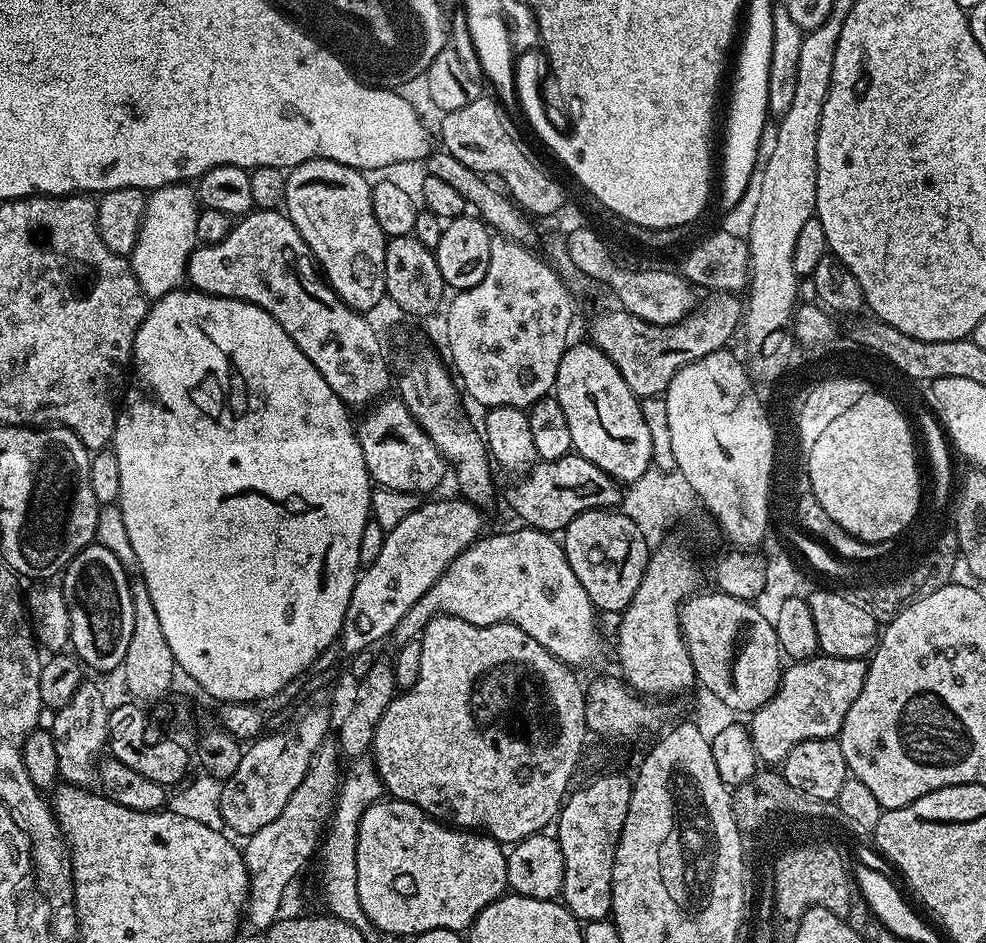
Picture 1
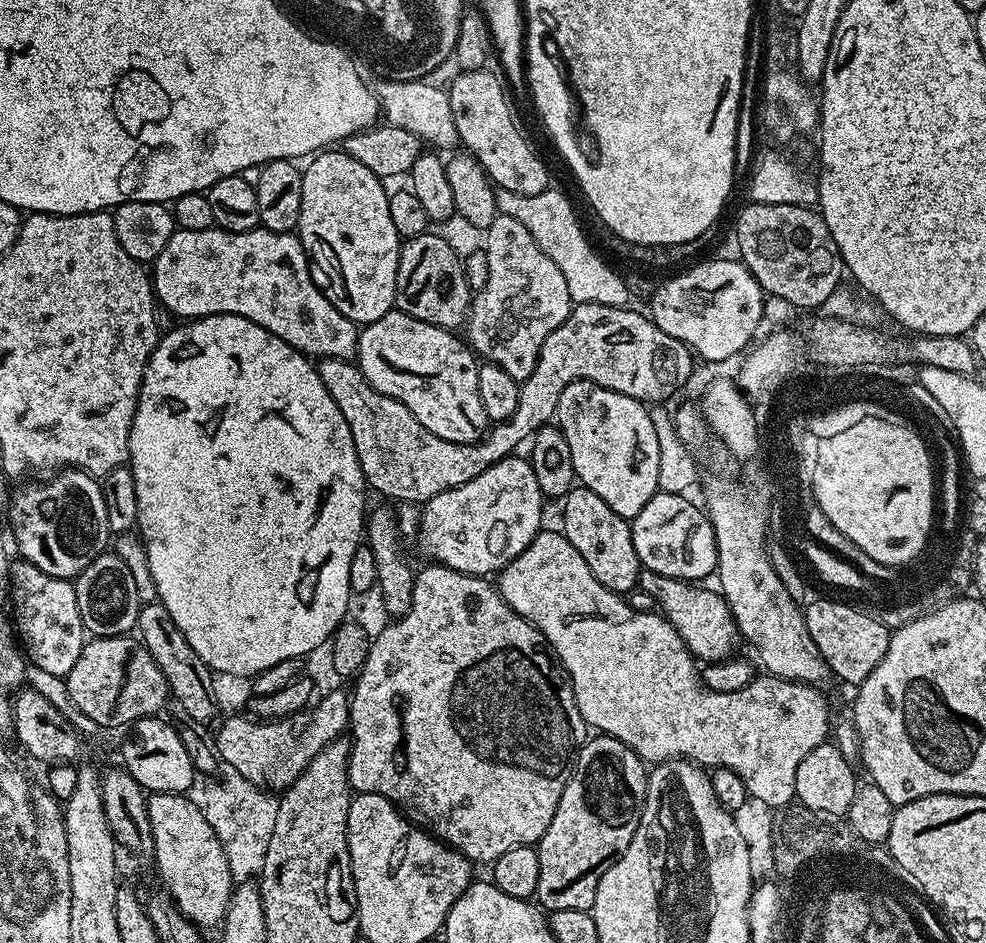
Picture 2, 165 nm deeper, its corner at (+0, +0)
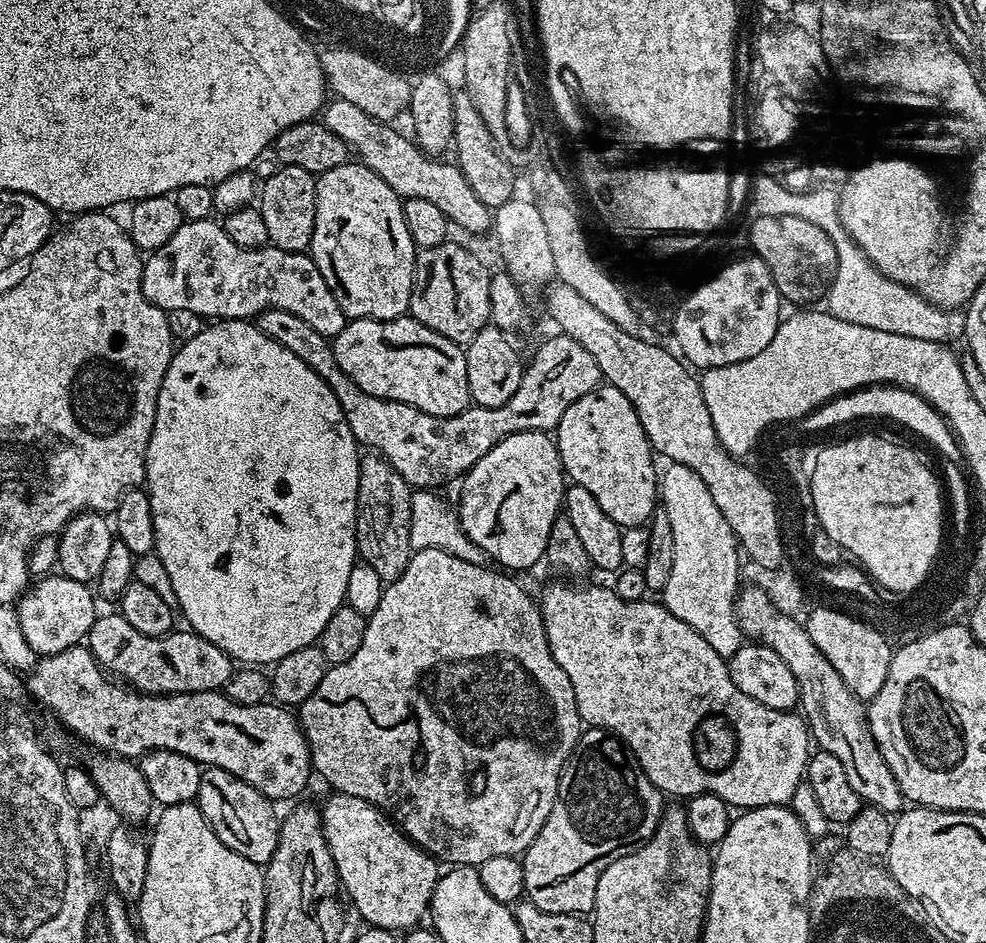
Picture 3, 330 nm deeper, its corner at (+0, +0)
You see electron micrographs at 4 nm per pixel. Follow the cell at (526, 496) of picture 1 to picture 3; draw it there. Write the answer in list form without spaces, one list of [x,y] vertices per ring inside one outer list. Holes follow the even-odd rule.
[[[411,314],[393,320],[349,319],[330,343],[338,366],[366,394],[414,406],[431,416],[457,416],[470,406],[464,348],[422,326]]]

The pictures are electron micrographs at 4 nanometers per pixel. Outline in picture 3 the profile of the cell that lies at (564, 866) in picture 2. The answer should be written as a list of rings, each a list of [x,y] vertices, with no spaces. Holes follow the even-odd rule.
[[[589,727],[587,730],[581,731],[580,739],[577,740],[574,750],[568,755],[568,760],[564,763],[564,772],[560,776],[558,782],[558,794],[554,806],[550,810],[550,814],[546,818],[546,822],[542,826],[542,830],[538,830],[538,834],[534,838],[534,842],[530,842],[530,846],[522,853],[522,863],[524,865],[524,896],[527,903],[538,906],[538,910],[546,910],[550,914],[566,914],[567,916],[580,916],[581,914],[591,913],[594,906],[594,894],[598,886],[598,878],[602,874],[602,870],[606,870],[606,866],[610,866],[610,862],[618,862],[618,858],[622,858],[626,854],[635,852],[641,844],[647,842],[654,834],[654,830],[658,826],[662,815],[662,794],[650,782],[650,778],[646,778],[646,774],[635,759],[630,755],[624,743],[612,735],[605,728]]]

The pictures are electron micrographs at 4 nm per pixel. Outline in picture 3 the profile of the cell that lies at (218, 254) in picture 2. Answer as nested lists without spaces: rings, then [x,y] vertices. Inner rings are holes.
[[[184,220],[173,237],[144,260],[142,290],[150,303],[169,314],[193,312],[217,321],[248,320],[268,308],[277,308],[298,314],[326,338],[344,329],[342,306],[338,306],[311,255],[271,246],[243,248],[230,242],[223,223],[214,221]]]

